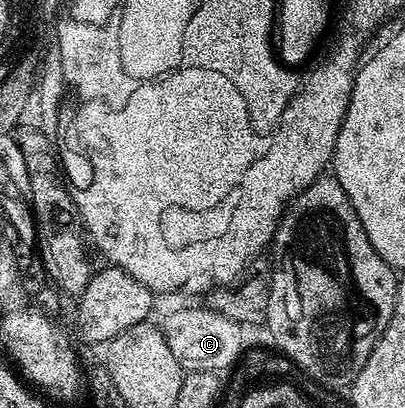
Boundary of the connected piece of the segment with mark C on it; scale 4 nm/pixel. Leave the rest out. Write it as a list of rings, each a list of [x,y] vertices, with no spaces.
[[[188,306],[185,310],[176,310],[162,322],[166,344],[170,344],[170,353],[185,372],[191,370],[223,372],[224,369],[227,371],[239,362],[246,350],[245,327],[218,312],[200,306]]]

